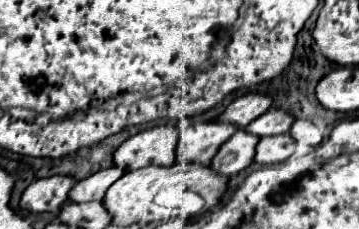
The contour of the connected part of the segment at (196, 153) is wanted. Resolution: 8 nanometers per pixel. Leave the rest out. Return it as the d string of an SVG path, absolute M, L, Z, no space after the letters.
M201 122L195 126L187 126L181 130L179 144L177 144L177 158L175 162L197 162L201 166L209 166L213 156L217 154L219 146L233 136L237 128L231 124L219 124L219 122Z

